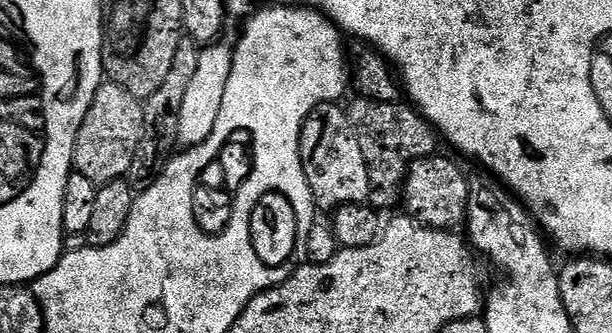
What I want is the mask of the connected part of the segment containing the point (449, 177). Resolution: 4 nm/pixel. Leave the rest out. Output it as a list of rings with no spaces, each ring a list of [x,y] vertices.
[[[432,154],[414,160],[411,169],[407,171],[407,180],[403,183],[403,199],[401,201],[406,215],[420,220],[430,228],[446,228],[459,230],[466,225],[469,194],[471,193],[471,180],[463,173],[458,159],[450,160],[447,156]]]

